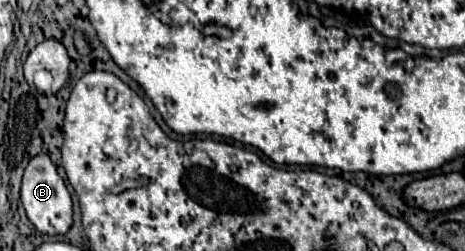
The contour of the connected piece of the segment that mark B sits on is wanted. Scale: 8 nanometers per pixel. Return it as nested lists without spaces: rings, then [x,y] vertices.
[[[48,155],[34,157],[22,179],[22,205],[30,223],[44,235],[64,235],[72,227],[72,197]]]

